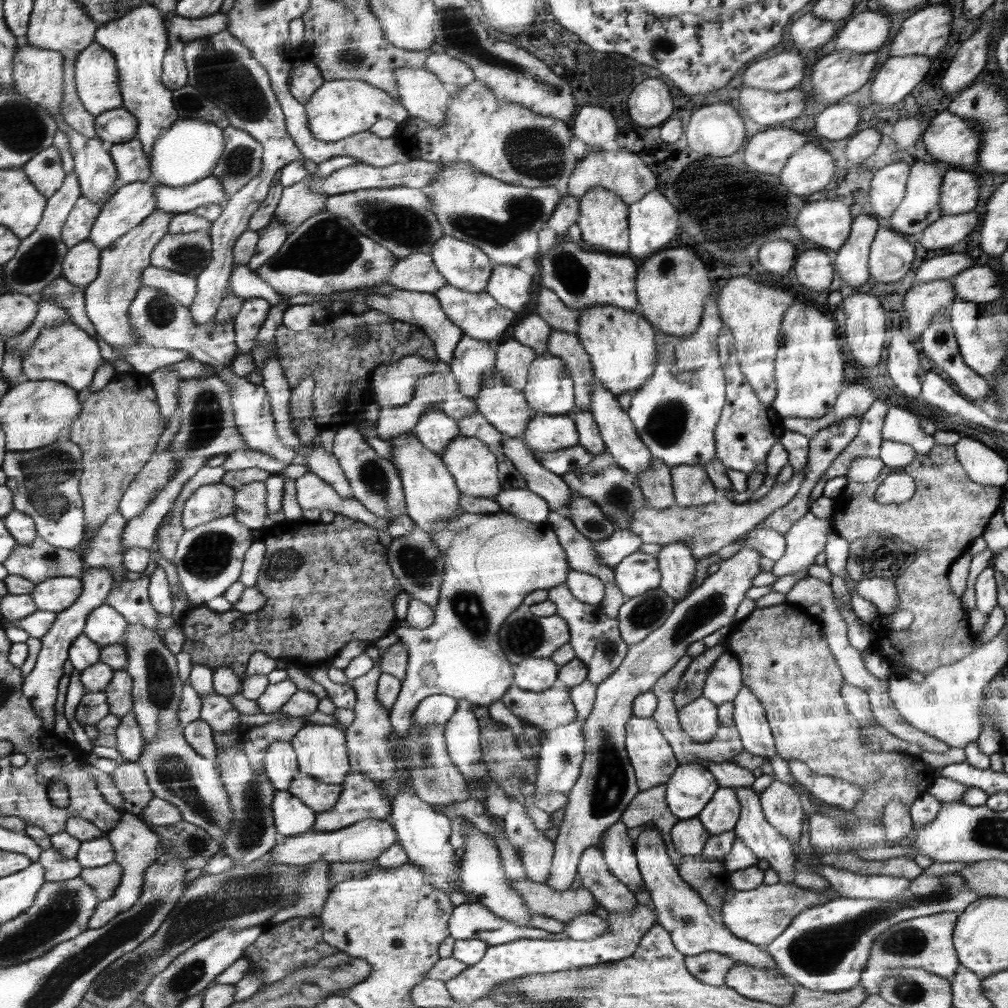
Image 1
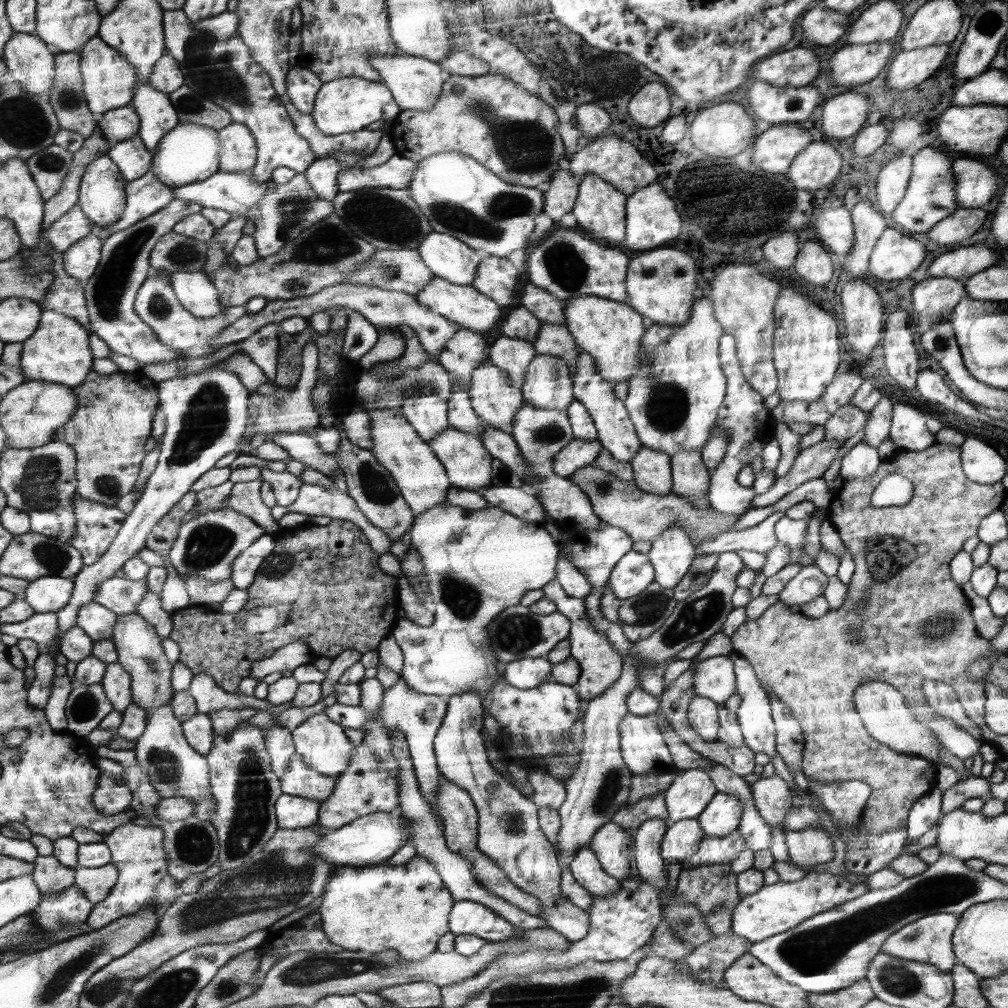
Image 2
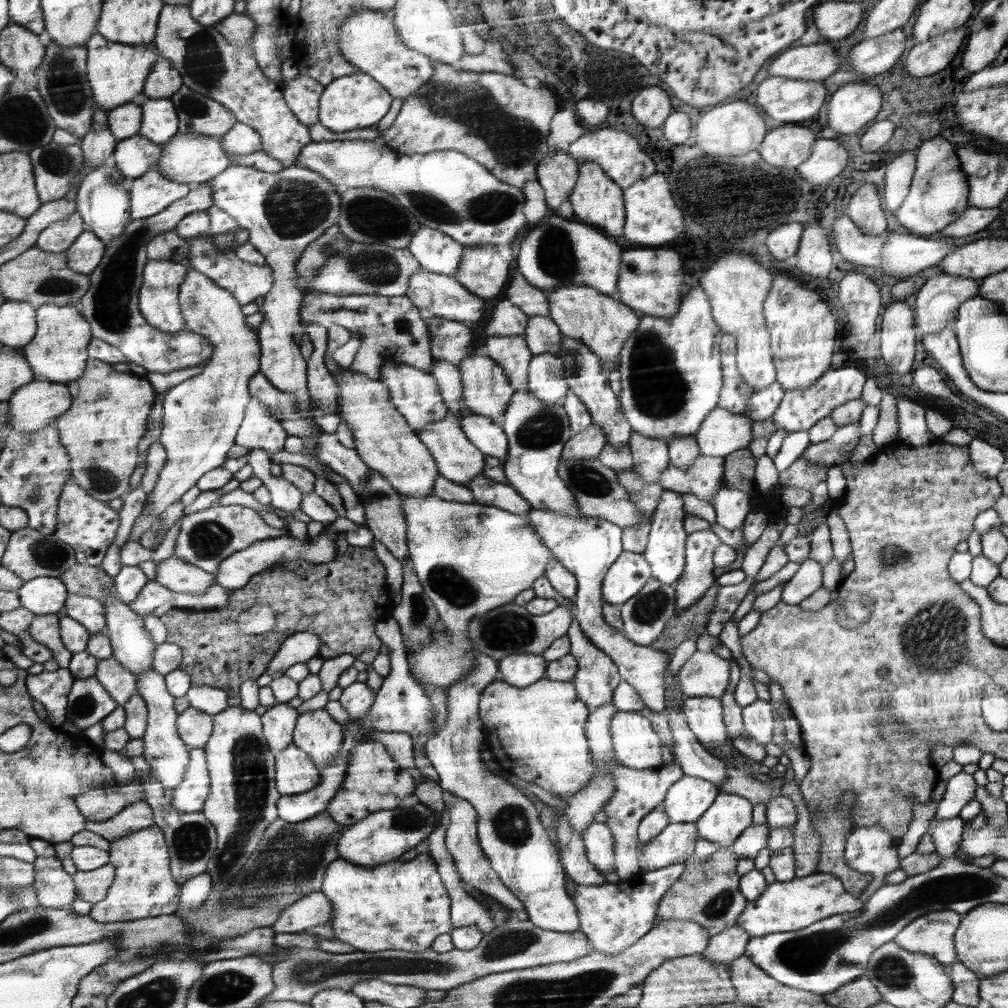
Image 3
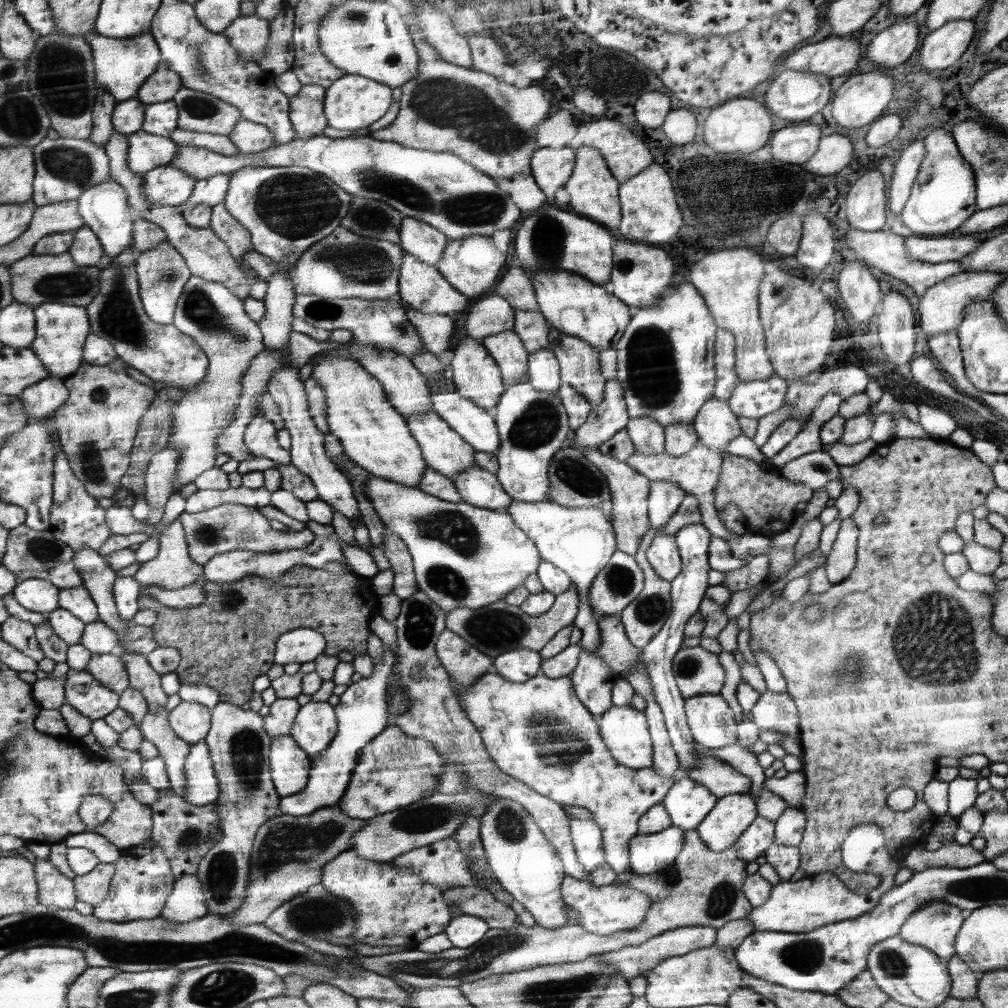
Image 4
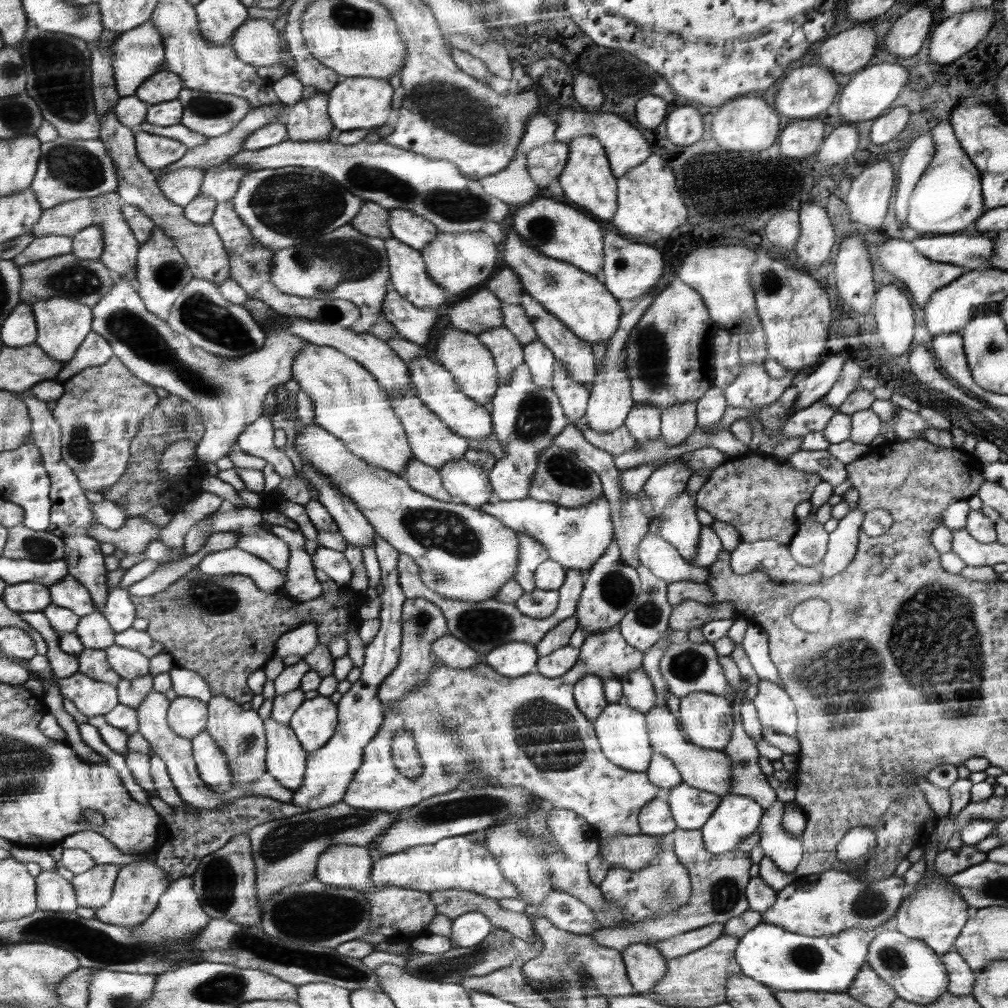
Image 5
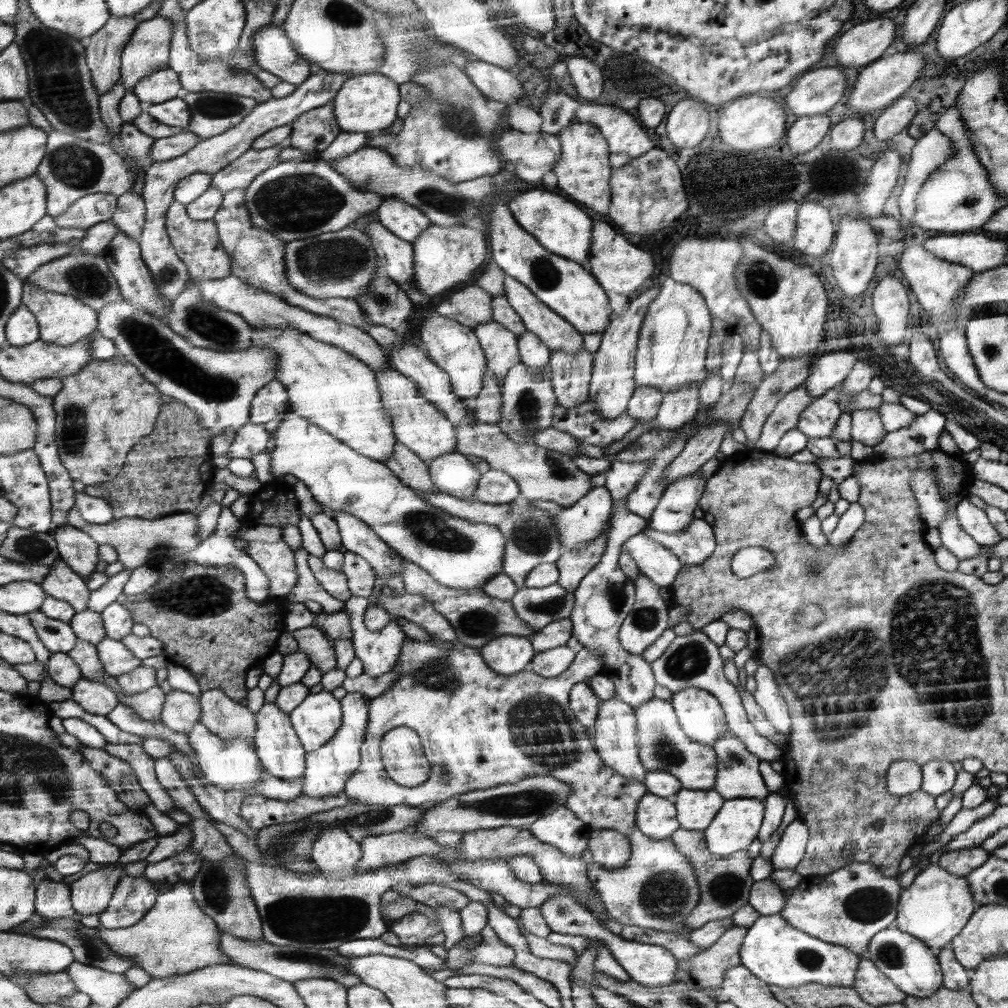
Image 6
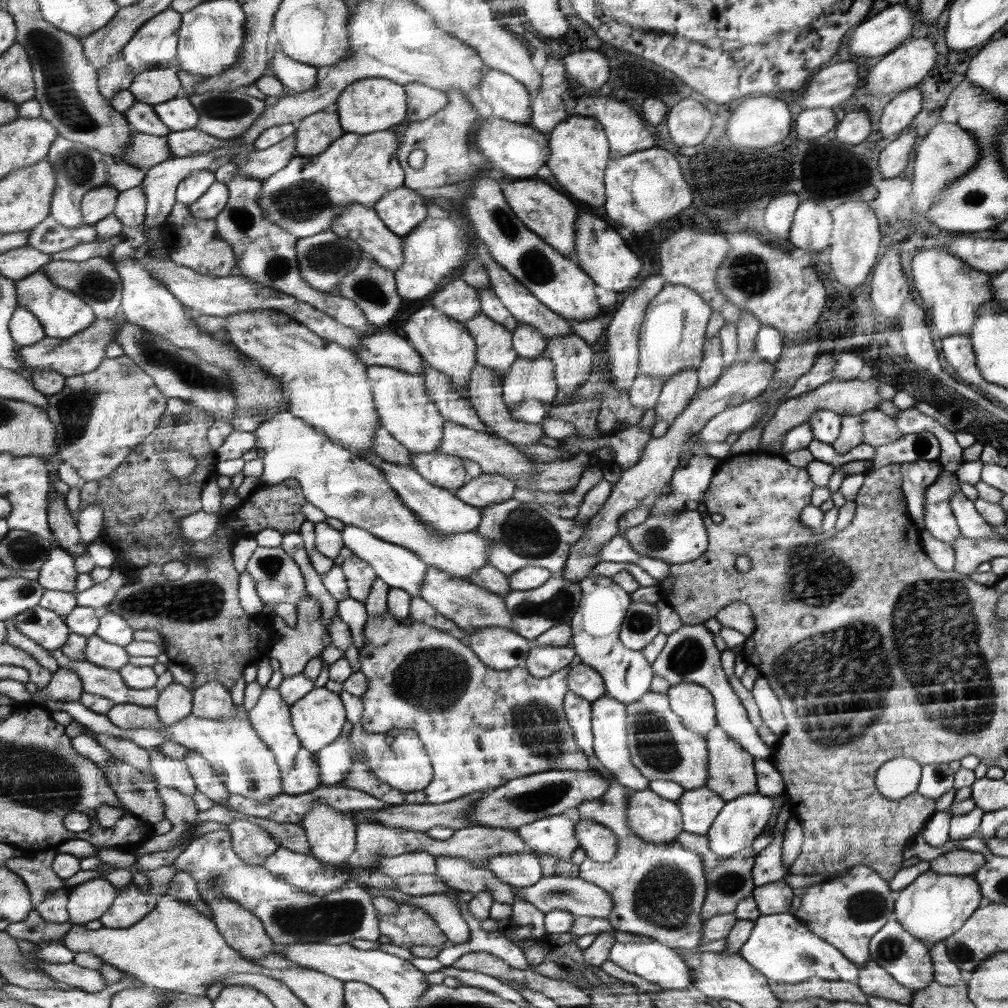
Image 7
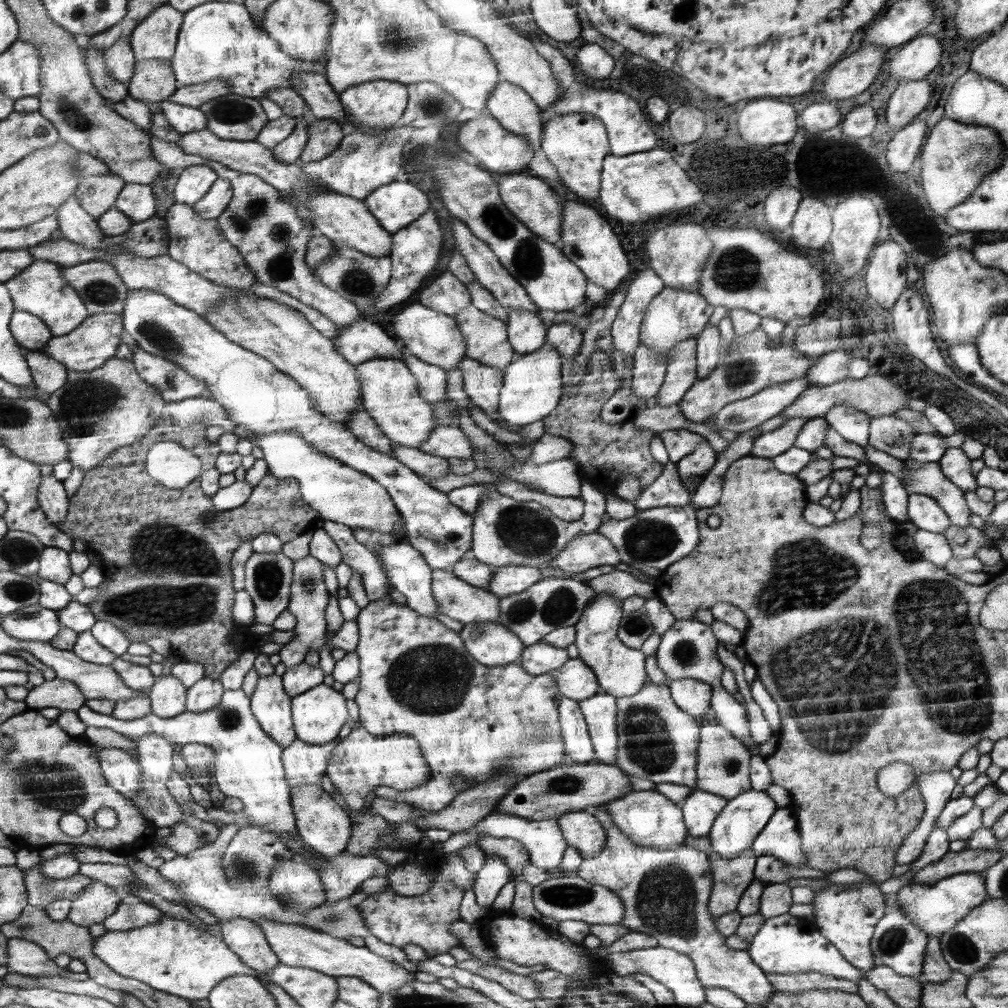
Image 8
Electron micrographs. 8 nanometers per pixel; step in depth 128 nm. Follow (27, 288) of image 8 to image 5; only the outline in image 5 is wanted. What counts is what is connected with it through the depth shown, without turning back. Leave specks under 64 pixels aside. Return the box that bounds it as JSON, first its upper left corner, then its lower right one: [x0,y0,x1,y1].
[34,298,96,363]

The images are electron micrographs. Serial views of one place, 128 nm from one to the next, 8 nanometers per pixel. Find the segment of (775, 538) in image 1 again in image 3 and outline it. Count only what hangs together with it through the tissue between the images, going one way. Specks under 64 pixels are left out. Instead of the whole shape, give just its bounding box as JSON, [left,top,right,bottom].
[674,529,722,614]

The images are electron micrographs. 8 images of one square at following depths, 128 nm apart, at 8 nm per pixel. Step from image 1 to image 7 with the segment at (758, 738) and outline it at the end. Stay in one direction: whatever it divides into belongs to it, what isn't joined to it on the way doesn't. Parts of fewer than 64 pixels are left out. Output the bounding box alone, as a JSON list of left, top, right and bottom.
[751,675,786,734]

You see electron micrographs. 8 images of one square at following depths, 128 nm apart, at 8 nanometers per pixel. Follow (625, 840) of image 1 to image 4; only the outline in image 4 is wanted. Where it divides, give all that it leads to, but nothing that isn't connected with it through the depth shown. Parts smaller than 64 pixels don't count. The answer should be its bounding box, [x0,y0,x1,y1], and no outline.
[570,818,605,873]

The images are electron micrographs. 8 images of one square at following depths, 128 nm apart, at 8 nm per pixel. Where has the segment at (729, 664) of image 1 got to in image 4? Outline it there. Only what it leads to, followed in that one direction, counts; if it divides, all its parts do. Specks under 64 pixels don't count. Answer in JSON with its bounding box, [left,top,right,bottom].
[673,645,725,698]

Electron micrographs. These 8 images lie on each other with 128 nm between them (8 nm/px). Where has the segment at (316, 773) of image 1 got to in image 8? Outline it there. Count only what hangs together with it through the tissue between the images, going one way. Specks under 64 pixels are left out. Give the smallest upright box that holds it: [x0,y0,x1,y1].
[292,683,349,744]

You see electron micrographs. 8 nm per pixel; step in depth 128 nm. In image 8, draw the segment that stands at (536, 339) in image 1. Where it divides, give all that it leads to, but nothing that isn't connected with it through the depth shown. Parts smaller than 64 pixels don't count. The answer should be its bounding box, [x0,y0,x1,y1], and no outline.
[418,271,472,316]

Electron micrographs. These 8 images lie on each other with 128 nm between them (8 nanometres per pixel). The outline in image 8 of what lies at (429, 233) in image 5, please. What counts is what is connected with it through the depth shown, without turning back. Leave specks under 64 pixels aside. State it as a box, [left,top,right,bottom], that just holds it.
[364,177,430,233]

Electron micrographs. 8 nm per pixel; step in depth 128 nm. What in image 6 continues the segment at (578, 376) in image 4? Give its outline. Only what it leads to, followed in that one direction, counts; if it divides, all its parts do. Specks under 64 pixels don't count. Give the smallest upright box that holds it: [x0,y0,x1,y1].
[504,274,583,355]

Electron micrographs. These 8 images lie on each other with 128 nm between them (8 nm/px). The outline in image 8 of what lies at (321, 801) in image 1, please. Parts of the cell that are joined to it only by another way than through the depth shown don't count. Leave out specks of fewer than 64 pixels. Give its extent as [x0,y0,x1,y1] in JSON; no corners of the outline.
[249,676,297,749]

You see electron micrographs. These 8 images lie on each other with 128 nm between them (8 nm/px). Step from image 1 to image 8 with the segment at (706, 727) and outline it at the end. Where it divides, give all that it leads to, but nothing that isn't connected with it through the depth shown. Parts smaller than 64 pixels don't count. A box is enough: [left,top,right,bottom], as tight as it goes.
[668,678,712,724]

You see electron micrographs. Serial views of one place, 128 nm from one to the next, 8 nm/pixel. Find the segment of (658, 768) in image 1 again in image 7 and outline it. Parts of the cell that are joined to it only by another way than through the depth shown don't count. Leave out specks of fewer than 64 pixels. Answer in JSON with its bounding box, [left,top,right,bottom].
[593,695,649,791]

